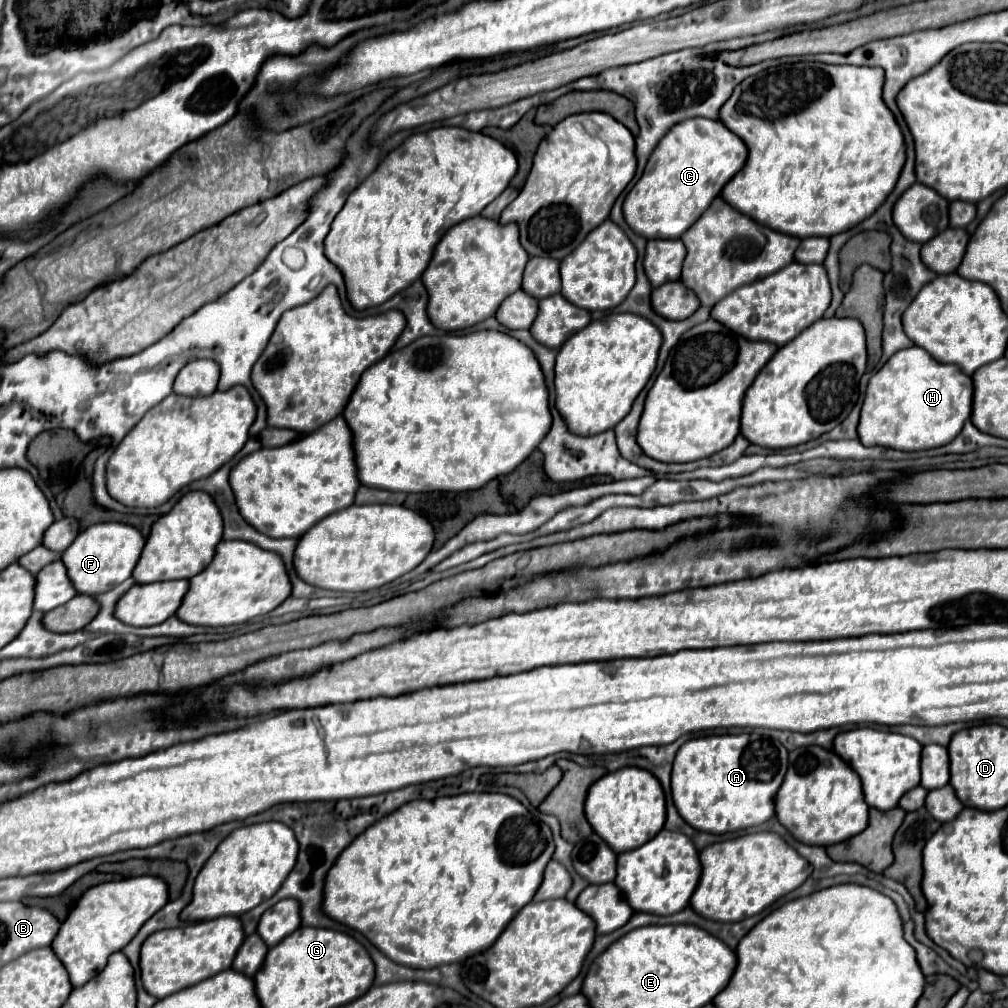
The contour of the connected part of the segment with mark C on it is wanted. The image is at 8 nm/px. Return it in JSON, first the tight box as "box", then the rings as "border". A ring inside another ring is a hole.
{"box":[625,118,747,240],"border":[[[693,118],[675,124],[659,140],[645,166],[643,176],[625,196],[625,222],[635,234],[647,240],[681,238],[681,234],[693,226],[693,222],[719,196],[723,184],[727,184],[743,168],[745,160],[747,146],[719,120]]]}

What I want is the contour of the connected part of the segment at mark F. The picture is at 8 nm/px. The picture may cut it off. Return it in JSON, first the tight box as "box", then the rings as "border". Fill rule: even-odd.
{"box":[61,522,145,596],"border":[[[103,522],[85,528],[73,540],[73,544],[61,554],[61,560],[67,568],[67,576],[73,588],[77,590],[77,594],[97,596],[131,576],[143,546],[145,546],[145,538],[137,528],[119,522]]]}

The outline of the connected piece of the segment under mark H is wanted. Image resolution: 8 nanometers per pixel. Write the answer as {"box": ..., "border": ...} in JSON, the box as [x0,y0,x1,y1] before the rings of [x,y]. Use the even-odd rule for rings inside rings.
{"box":[859,346,973,450],"border":[[[911,346],[893,354],[867,384],[859,418],[859,440],[865,446],[927,450],[949,444],[971,416],[973,382],[953,364],[939,364],[923,348]]]}

